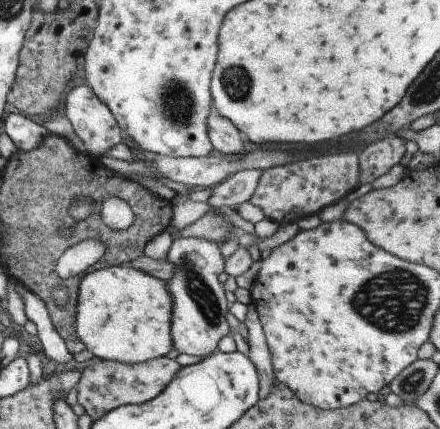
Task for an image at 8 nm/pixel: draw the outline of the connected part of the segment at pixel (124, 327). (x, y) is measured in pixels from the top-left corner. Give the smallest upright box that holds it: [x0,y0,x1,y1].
[77,264,175,363]

